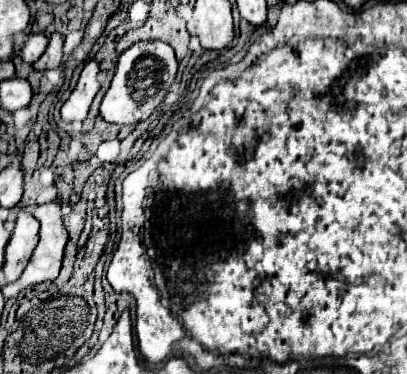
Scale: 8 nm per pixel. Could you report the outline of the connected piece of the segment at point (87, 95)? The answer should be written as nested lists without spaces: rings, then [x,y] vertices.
[[[91,58],[81,76],[79,76],[79,82],[75,86],[75,90],[71,92],[69,100],[63,104],[61,108],[61,116],[63,120],[75,124],[77,128],[83,124],[83,120],[87,118],[87,110],[95,98],[95,94],[99,92],[99,80],[97,80],[97,74],[99,74],[99,62],[95,58]]]

